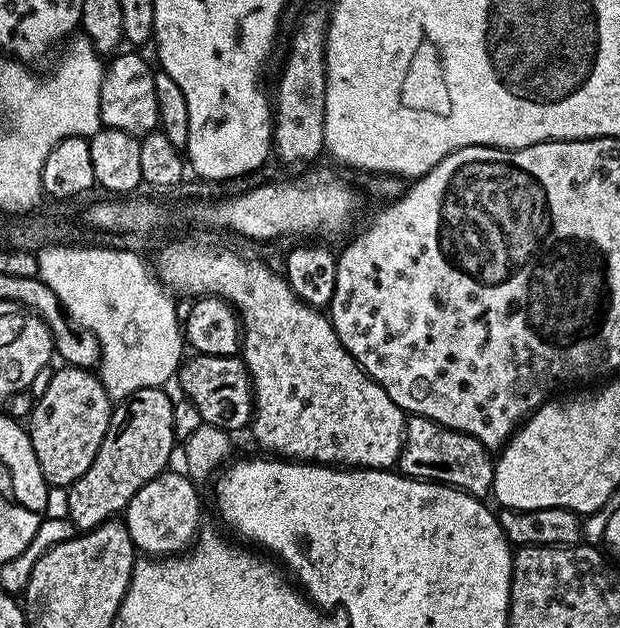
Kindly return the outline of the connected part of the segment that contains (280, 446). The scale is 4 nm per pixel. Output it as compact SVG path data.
M186 235L183 239L174 239L171 243L166 243L162 248L158 251L158 271L156 267L156 278L159 283L162 284L163 287L169 289L175 296L178 295L190 295L189 297L203 297L209 295L215 295L218 299L225 299L227 303L230 304L231 307L234 308L239 320L240 320L240 358L243 363L246 364L246 372L250 374L250 384L254 387L254 417L250 421L250 426L248 428L249 434L254 434L254 439L259 443L260 446L263 447L263 452L269 453L274 457L281 457L284 459L289 459L291 461L301 461L304 463L324 463L327 465L333 465L335 467L367 467L368 469L372 469L373 471L385 471L387 469L393 468L395 464L398 462L398 457L400 455L400 449L402 448L402 438L404 437L404 433L406 432L406 416L407 412L404 412L400 409L400 405L396 405L396 401L392 401L392 397L388 397L388 393L384 393L384 389L380 389L380 385L376 381L372 381L368 377L368 373L366 370L359 365L357 361L355 361L350 354L348 353L348 349L344 349L344 345L340 341L340 337L336 337L336 329L330 323L329 318L321 310L315 309L313 307L309 307L307 303L304 301L300 301L300 297L296 297L296 293L291 289L290 286L286 283L285 278L281 274L278 275L273 271L270 267L265 267L262 263L257 263L254 259L245 259L242 255L237 255L234 251L229 251L226 247L221 247L218 243L209 243L206 239L197 239L194 235Z

